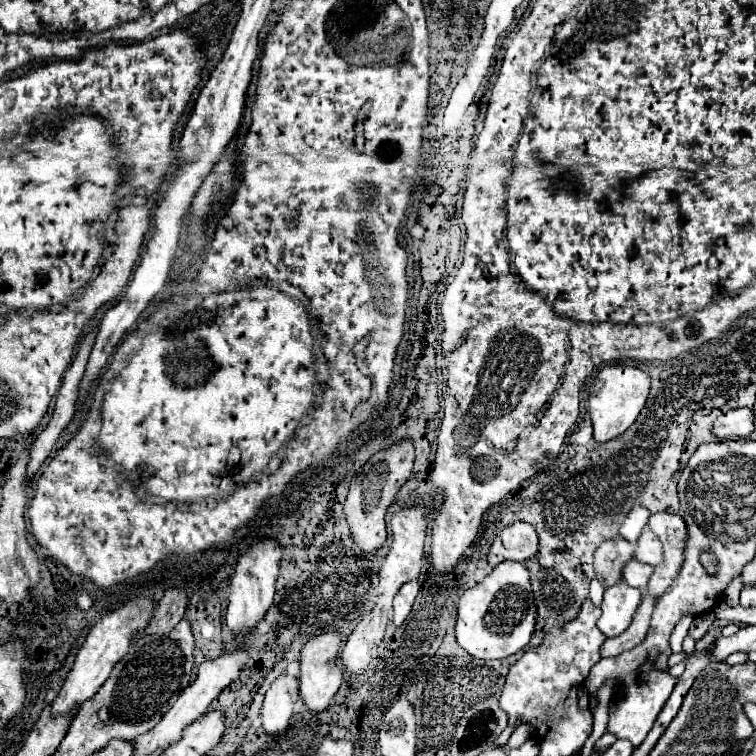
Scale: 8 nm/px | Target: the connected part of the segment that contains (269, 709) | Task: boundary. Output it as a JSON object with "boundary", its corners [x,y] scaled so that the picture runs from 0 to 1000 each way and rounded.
{"boundary":[[[372,892],[353,913],[348,926],[348,963],[356,971],[366,971],[382,960],[388,931],[396,923],[396,899],[382,892]]]}

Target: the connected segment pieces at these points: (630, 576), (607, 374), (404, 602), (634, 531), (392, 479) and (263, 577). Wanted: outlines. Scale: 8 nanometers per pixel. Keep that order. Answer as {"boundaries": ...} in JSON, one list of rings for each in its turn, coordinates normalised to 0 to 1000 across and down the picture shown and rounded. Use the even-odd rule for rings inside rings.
{"boundaries":[[[[832,741],[832,743],[827,746],[827,751],[824,751],[824,767],[827,767],[832,775],[848,778],[848,780],[856,775],[861,759],[864,759],[864,751],[861,751],[858,746],[848,746],[848,743],[843,743],[843,741]]],[[[800,484],[792,489],[782,521],[779,521],[779,548],[784,558],[784,579],[790,585],[803,585],[824,574],[845,550],[848,540],[853,537],[853,529],[858,524],[858,497],[840,484]]],[[[544,767],[538,772],[533,772],[520,794],[520,825],[522,828],[530,828],[533,820],[538,817],[538,812],[544,810],[544,802],[549,796],[549,788],[552,788],[552,780],[554,780],[554,772],[552,767]]],[[[840,669],[840,672],[827,683],[819,706],[827,709],[835,720],[840,720],[840,717],[843,717],[843,709],[848,706],[848,701],[851,701],[853,693],[856,693],[856,685],[858,685],[858,675],[856,675],[853,669]]],[[[530,582],[528,587],[520,587],[493,601],[485,608],[485,614],[467,630],[462,656],[456,661],[456,685],[467,704],[467,714],[478,728],[493,730],[509,720],[512,714],[509,677],[517,669],[525,648],[541,635],[544,619],[546,619],[546,585]]],[[[343,712],[329,722],[324,733],[313,738],[311,749],[311,762],[306,767],[306,786],[303,786],[303,804],[298,823],[300,828],[313,839],[321,841],[332,836],[332,831],[340,828],[340,823],[348,820],[351,810],[361,799],[361,786],[364,786],[364,767],[369,759],[369,741],[372,741],[372,720],[364,712]]]]}

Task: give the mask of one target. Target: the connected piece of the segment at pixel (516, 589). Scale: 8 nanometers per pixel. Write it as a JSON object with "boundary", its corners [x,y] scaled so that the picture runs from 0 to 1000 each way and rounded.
{"boundary":[[[663,743],[642,767],[612,783],[604,804],[602,844],[623,868],[639,873],[671,870],[697,854],[708,831],[710,804],[702,786],[700,754],[687,743]]]}

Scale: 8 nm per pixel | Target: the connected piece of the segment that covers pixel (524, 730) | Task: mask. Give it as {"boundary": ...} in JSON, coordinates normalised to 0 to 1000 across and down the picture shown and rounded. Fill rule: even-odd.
{"boundary":[[[692,958],[692,960],[684,960],[681,966],[679,966],[679,971],[676,971],[676,976],[673,976],[673,981],[671,981],[671,987],[673,989],[687,989],[697,976],[702,976],[705,974],[705,963],[702,960],[697,960],[697,958]]]}

